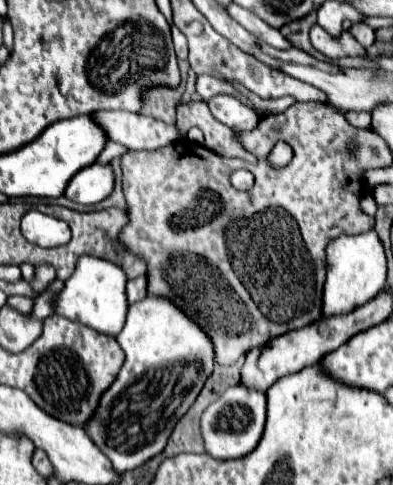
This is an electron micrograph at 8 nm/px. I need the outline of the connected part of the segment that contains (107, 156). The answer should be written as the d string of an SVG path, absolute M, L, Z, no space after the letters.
M107 141L107 147L103 149L103 153L101 153L101 157L99 157L99 163L111 163L115 157L121 157L121 155L125 155L129 149L125 149L123 145L119 145L119 143L115 143L115 141Z

